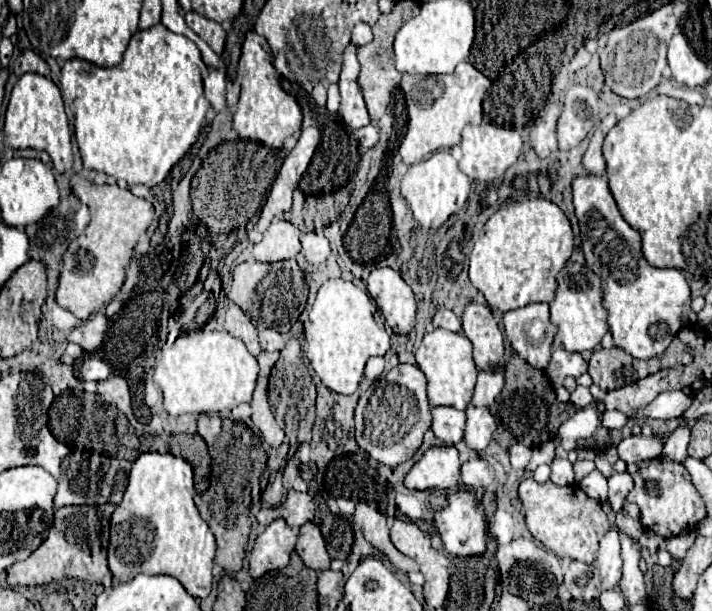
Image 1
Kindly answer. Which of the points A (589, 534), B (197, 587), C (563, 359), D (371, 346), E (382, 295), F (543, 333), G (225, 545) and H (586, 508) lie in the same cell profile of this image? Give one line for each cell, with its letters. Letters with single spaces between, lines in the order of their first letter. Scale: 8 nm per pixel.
A H
B
C
D
E
F
G

